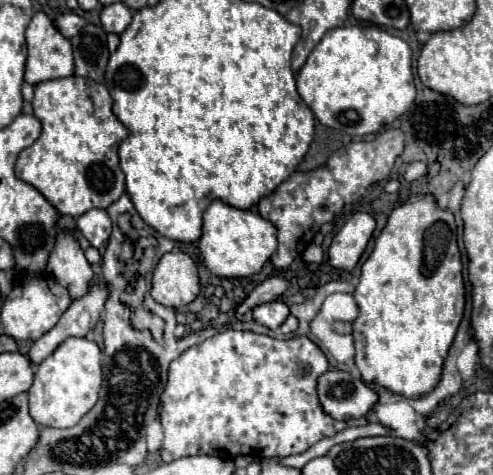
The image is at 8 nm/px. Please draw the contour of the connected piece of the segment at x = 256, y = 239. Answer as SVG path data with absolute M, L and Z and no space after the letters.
M221 200L211 202L203 214L203 236L199 252L207 270L219 278L245 278L261 272L277 250L277 230L269 220L263 220L251 210L239 210Z

